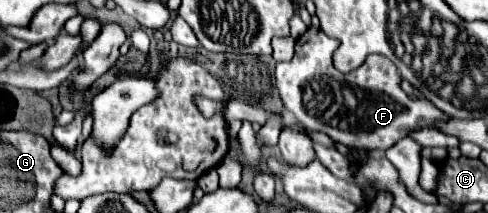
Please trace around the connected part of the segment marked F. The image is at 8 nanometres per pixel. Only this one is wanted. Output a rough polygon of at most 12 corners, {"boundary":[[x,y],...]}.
{"boundary":[[334,37],[275,67],[284,107],[352,149],[386,151],[450,119],[390,59],[344,75]]}

